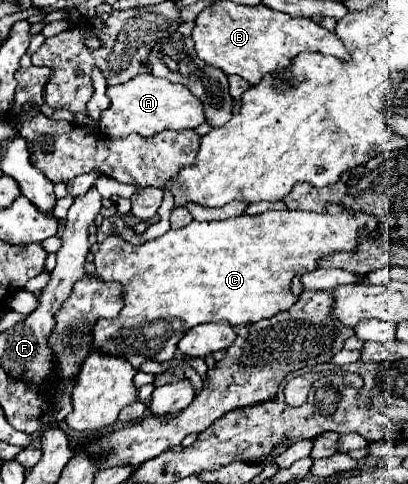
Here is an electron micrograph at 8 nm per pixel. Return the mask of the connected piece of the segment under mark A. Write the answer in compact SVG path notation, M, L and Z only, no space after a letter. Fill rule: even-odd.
M136 75L132 81L108 87L110 107L102 113L100 131L108 137L126 137L138 133L142 137L152 137L166 129L194 129L204 123L202 101L190 93L186 85L176 85L168 79L154 75Z

